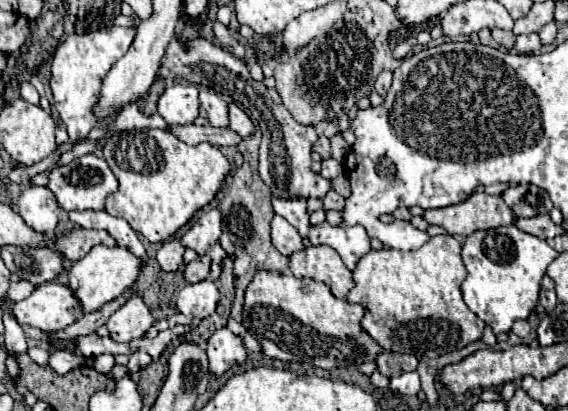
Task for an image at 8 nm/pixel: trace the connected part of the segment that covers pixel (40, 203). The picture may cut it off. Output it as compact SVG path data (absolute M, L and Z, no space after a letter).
M30 186L18 198L18 214L36 232L54 232L60 220L60 208L56 198L46 186Z

